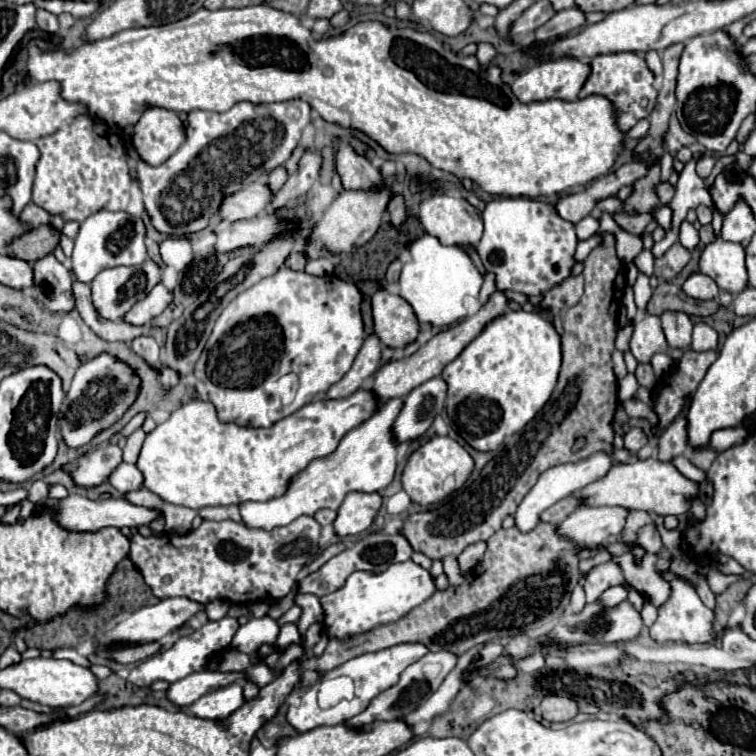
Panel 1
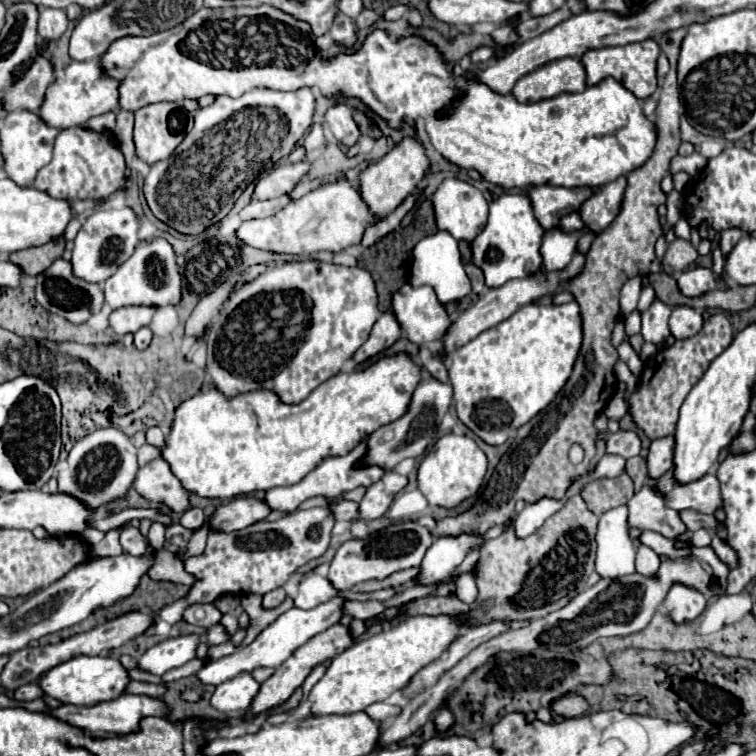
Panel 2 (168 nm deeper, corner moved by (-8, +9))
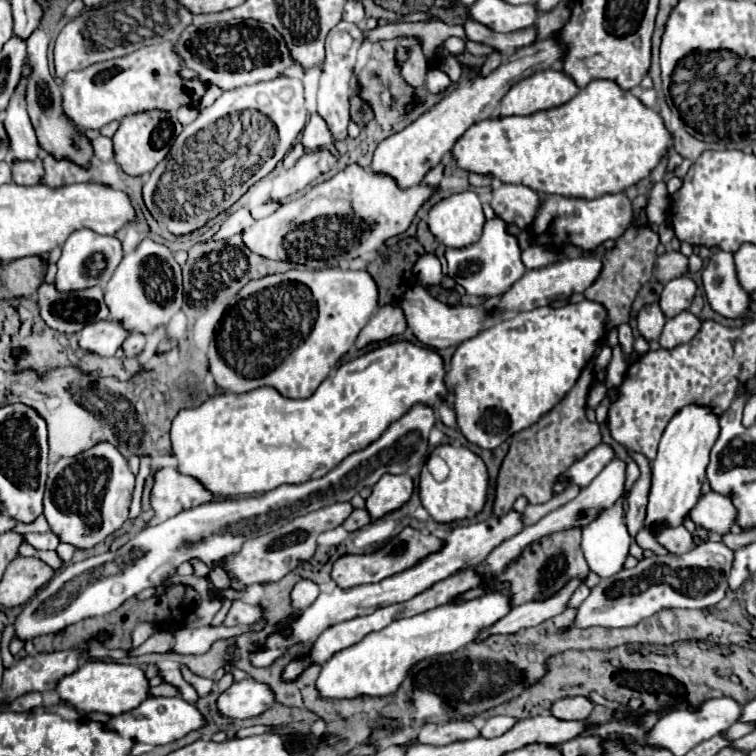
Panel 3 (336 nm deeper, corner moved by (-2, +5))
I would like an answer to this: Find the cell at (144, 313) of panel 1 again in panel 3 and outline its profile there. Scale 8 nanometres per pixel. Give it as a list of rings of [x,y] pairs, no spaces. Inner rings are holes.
[[[100,320],[100,322],[88,324],[80,332],[80,346],[100,356],[114,356],[128,336],[130,332],[120,322]]]

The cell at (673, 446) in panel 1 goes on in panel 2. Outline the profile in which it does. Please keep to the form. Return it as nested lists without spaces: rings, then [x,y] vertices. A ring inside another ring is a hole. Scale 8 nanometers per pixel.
[[[658,438],[650,444],[648,456],[646,456],[646,466],[648,466],[648,478],[658,480],[672,468],[672,448],[674,448],[674,438]]]

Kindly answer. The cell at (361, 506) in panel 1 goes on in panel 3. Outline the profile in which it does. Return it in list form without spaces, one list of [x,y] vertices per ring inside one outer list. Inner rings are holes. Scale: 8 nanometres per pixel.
[[[386,474],[376,482],[372,494],[366,498],[366,510],[374,520],[382,518],[384,514],[406,504],[412,496],[412,490],[414,482],[408,474]]]

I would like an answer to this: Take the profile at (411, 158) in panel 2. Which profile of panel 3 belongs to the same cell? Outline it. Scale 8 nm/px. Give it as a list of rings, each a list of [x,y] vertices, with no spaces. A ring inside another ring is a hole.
[[[552,36],[546,40],[536,40],[534,44],[518,48],[514,54],[506,56],[502,60],[502,64],[494,72],[490,72],[488,76],[482,76],[482,74],[470,76],[464,84],[460,84],[452,92],[448,92],[436,106],[426,110],[418,120],[414,120],[402,132],[396,132],[396,134],[388,136],[386,140],[382,140],[374,152],[374,160],[370,166],[372,172],[386,174],[386,176],[394,178],[396,186],[402,190],[420,184],[424,174],[430,168],[440,164],[442,156],[452,150],[458,136],[462,136],[462,132],[466,132],[466,128],[470,128],[470,124],[476,124],[484,118],[490,118],[498,110],[502,96],[516,82],[532,76],[538,70],[562,68],[562,60],[566,56],[566,50],[568,50],[566,44],[558,36]]]

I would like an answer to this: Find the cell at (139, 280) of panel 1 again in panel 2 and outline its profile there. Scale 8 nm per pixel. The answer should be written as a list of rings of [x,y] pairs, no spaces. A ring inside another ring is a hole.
[[[154,238],[152,242],[140,242],[136,252],[104,282],[106,304],[116,310],[124,306],[154,306],[162,308],[168,304],[180,304],[182,300],[182,276],[178,272],[176,254],[164,238]]]

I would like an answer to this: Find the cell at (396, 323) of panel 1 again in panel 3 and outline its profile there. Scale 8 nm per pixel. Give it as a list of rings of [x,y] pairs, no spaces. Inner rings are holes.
[[[414,286],[404,292],[400,308],[404,310],[406,324],[414,332],[414,336],[428,348],[442,350],[448,346],[458,346],[460,342],[472,338],[478,334],[482,322],[490,316],[488,310],[484,308],[466,308],[466,306],[446,306],[434,296],[430,296],[422,286]]]

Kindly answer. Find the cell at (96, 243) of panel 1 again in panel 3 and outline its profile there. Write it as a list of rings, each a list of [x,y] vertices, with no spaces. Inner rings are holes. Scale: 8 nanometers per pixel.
[[[90,228],[76,230],[62,246],[62,256],[58,260],[56,288],[62,292],[70,292],[90,286],[106,286],[120,260],[122,260],[122,242],[116,236],[100,236]]]

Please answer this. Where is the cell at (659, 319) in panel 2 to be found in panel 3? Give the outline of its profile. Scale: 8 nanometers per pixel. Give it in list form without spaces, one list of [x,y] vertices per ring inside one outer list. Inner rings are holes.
[[[646,304],[640,314],[638,314],[638,332],[650,342],[650,340],[658,340],[664,328],[666,316],[660,310],[658,304]]]

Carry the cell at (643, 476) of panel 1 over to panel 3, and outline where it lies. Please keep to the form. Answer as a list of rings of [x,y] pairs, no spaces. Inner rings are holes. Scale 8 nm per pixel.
[[[714,490],[700,496],[696,506],[690,510],[690,518],[716,534],[726,534],[730,530],[730,524],[734,524],[734,506],[730,500]]]

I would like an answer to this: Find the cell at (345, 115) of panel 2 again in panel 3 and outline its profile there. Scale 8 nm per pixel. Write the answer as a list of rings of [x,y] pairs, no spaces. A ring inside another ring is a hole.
[[[338,22],[326,38],[326,58],[322,66],[322,76],[320,76],[320,88],[318,88],[318,114],[324,118],[328,124],[328,130],[334,138],[334,142],[344,140],[348,136],[348,98],[350,98],[350,80],[354,76],[354,64],[356,64],[356,52],[364,40],[364,30],[356,24],[350,22]]]

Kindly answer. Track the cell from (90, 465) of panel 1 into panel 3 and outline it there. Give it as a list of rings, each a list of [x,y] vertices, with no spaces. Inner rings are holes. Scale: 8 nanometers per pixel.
[[[98,442],[72,458],[60,458],[48,474],[44,494],[44,516],[62,542],[90,548],[114,534],[128,518],[134,490],[134,474],[128,460],[110,442]]]

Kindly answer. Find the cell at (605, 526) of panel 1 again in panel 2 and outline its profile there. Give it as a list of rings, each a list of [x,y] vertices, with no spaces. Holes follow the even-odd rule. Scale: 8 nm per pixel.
[[[646,486],[628,500],[628,524],[640,530],[652,530],[666,538],[676,538],[686,532],[686,524],[680,518],[678,510],[666,506],[666,502]]]

